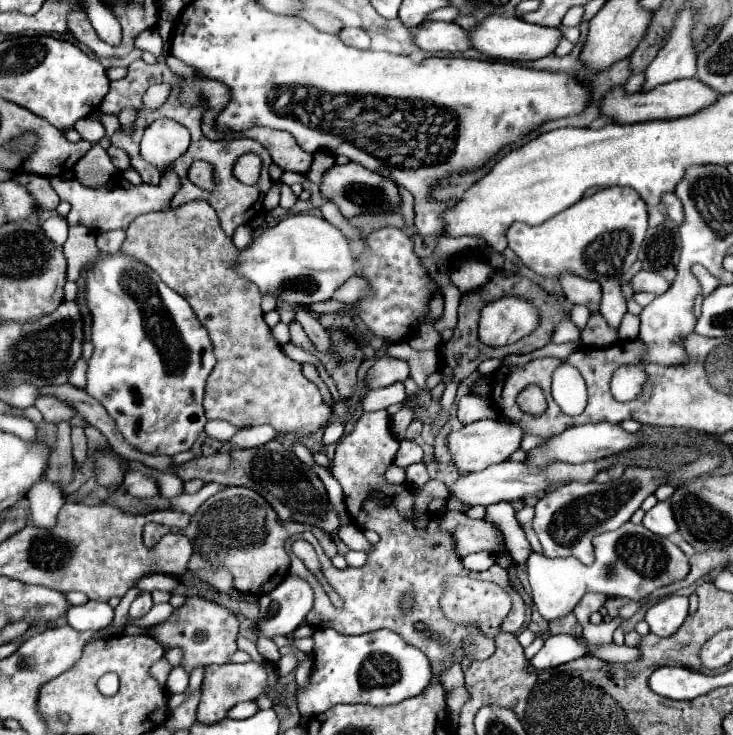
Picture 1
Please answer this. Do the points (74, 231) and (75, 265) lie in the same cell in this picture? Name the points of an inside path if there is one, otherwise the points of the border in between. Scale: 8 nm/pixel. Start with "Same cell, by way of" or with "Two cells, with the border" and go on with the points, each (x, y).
Same cell, by way of (75, 248)

